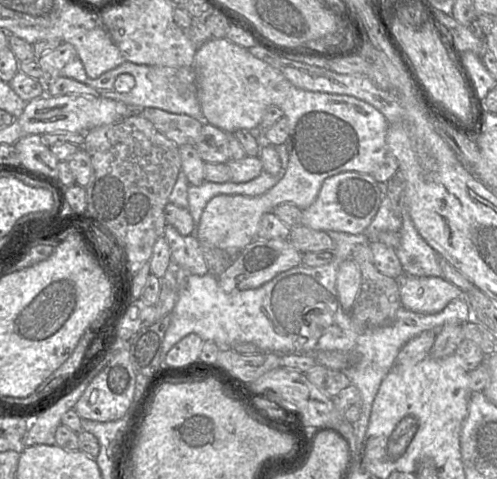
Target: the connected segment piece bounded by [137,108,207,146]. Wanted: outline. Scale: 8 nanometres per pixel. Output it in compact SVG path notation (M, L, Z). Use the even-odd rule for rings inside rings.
M144 108L137 111L165 137L178 146L196 144L204 123L186 114L174 114L158 108Z

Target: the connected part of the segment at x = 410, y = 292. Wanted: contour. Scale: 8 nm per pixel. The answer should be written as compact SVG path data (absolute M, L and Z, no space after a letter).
M402 275L395 279L400 287L402 308L420 314L437 314L462 291L443 277Z

